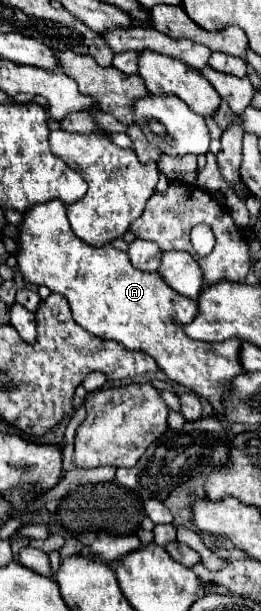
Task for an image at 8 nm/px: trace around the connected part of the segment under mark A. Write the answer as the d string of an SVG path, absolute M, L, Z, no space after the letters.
M50 200L24 212L16 238L16 260L28 284L48 286L68 300L76 324L84 330L102 340L116 340L130 350L150 354L170 380L204 396L222 414L220 400L230 380L242 374L238 364L240 340L206 344L188 338L180 324L196 316L196 302L174 294L156 272L138 272L126 252L110 244L98 248L84 244L72 232L62 200Z

